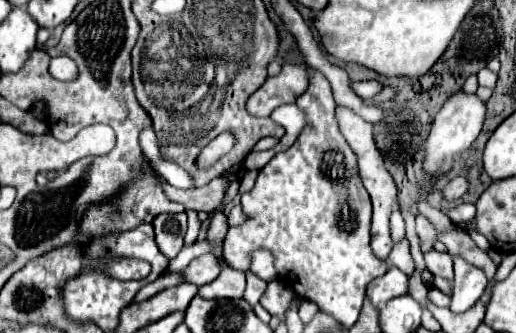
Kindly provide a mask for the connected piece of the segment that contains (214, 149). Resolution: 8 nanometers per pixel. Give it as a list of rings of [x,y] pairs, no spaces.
[[[220,134],[218,138],[214,138],[200,154],[198,158],[198,164],[200,166],[210,166],[212,162],[216,162],[222,154],[226,154],[234,144],[234,138],[230,134]]]

